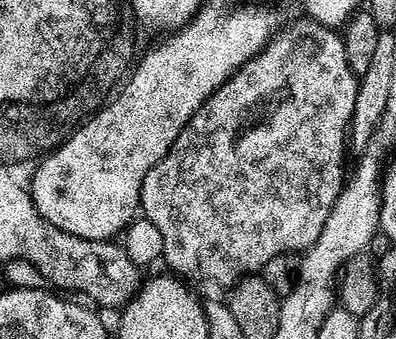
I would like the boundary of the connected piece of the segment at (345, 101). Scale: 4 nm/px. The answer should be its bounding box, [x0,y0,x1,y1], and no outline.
[139,19,359,286]

